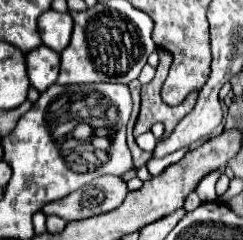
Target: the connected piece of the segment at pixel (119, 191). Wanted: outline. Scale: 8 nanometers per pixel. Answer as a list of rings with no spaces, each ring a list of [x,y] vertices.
[[[102,175],[96,181],[88,183],[84,189],[78,189],[66,195],[66,199],[46,203],[42,211],[46,215],[60,215],[64,221],[86,219],[86,217],[116,209],[124,201],[124,195],[128,193],[128,189],[134,191],[140,187],[142,187],[142,181],[138,177],[128,179],[128,187],[126,187],[122,177]]]

